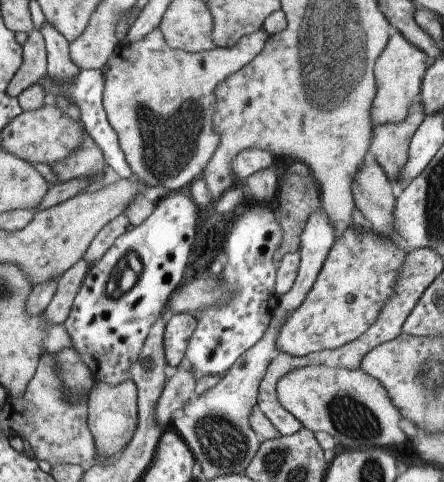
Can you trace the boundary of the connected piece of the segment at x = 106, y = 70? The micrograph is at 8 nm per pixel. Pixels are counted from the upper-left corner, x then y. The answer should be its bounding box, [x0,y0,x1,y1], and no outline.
[102,26,268,192]

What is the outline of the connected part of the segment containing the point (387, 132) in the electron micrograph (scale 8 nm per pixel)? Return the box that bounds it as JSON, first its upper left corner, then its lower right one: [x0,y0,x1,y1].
[369,99,424,186]

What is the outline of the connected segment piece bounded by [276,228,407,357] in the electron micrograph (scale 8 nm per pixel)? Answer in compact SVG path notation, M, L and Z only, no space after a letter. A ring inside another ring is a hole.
M358 228L342 232L329 250L316 282L307 293L304 302L287 315L287 319L277 335L277 348L293 357L301 357L324 349L344 346L348 341L364 334L379 317L384 303L392 297L395 282L399 279L399 272L403 269L406 256L406 252L392 238L380 237L372 230Z

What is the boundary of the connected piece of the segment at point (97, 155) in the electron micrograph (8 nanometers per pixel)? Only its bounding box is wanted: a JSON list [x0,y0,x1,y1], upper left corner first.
[51,131,106,194]

